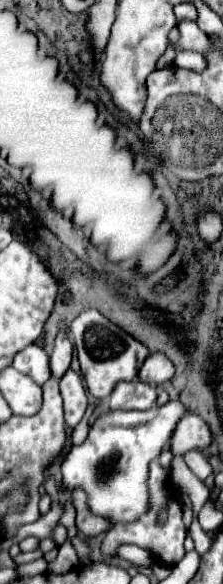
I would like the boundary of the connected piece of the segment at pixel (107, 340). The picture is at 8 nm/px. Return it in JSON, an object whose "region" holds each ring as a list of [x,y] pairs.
{"region":[[[97,309],[83,311],[71,323],[71,333],[75,337],[75,347],[77,347],[77,355],[79,355],[79,363],[81,363],[81,373],[85,377],[87,387],[89,387],[89,393],[99,401],[109,397],[119,381],[135,379],[143,361],[149,355],[149,349],[143,343],[139,343],[129,333],[119,329],[115,323],[111,323],[107,317],[103,317]]]}

